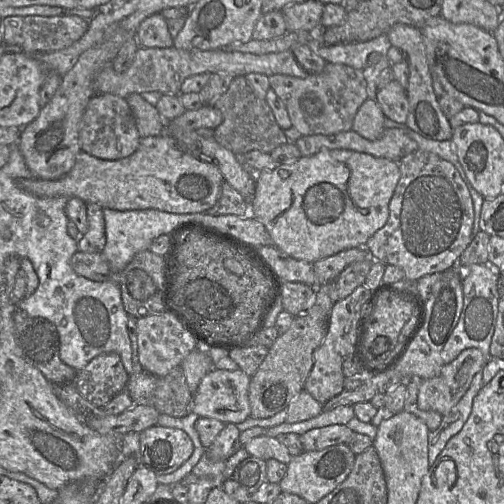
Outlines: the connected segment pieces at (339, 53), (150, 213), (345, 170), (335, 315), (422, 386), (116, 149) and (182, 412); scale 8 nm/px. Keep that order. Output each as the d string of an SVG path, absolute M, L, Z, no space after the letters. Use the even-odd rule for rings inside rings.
M386 34L365 42L325 45L318 41L307 45L327 63L344 64L360 70L367 82L368 99L376 100L377 79L383 69L391 66L387 52L392 45ZM372 52L380 54L379 62L374 65L368 61Z
M103 208L106 243L102 254L114 272L120 272L139 252L149 249L151 242L162 234L168 234L175 225L187 220L188 215L174 214L156 209L119 211Z
M347 149L323 150L294 162L278 164L272 170L253 173L255 192L249 203L249 215L265 226L275 247L310 263L343 250L365 247L368 239L386 224L389 204L400 178L396 161Z
M361 285L343 300L335 302L332 307L327 333L313 353L313 366L304 383L304 390L322 405L344 390L345 376L342 363L347 356L353 353L357 322L370 291Z
M467 348L453 361L445 364L439 375L419 380L419 409L447 414L464 396L473 377L486 362L478 348Z
M95 93L89 100L80 122L79 145L82 151L100 159L113 160L133 154L140 143L133 113L125 98Z
M177 366L167 375L156 379L156 386L147 403L160 414L175 418L186 416L192 411L193 394L190 392L183 369Z

